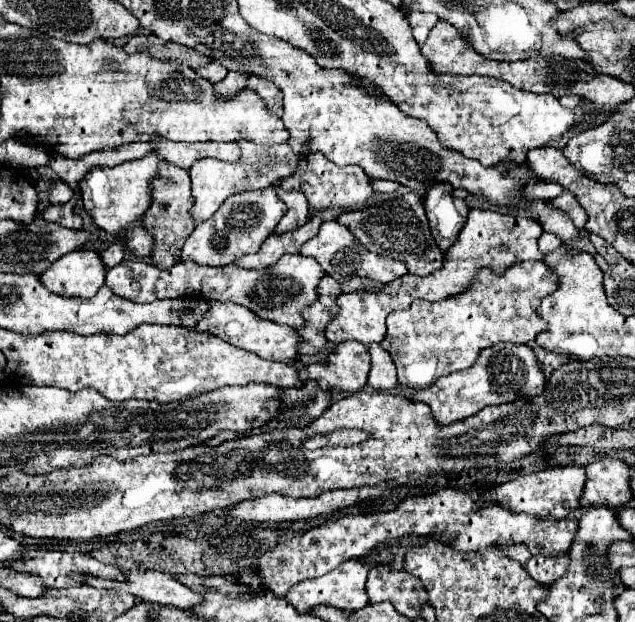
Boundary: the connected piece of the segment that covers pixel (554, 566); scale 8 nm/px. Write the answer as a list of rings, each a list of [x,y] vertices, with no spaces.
[[[538,554],[538,556],[532,556],[532,560],[524,564],[524,568],[534,580],[538,580],[544,586],[550,586],[568,570],[568,554],[558,558],[544,558]]]

